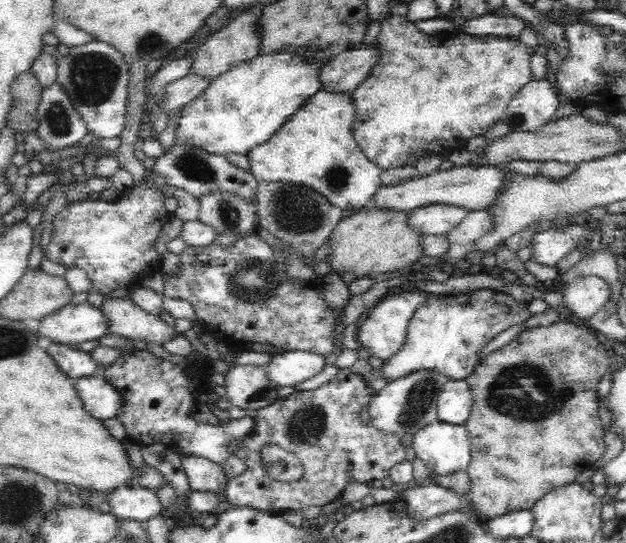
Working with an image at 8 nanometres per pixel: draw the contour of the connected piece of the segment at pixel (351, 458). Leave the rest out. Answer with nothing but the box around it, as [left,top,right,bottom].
[221,368,408,513]

